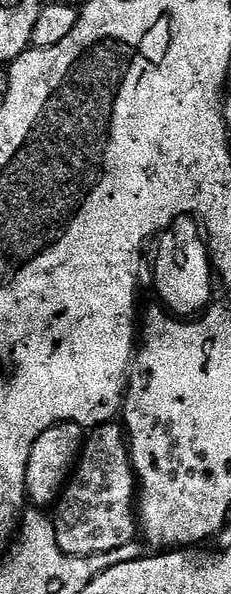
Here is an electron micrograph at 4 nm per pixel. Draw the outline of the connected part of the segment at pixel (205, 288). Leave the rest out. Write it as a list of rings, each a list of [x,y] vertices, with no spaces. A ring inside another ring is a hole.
[[[179,215],[165,234],[153,261],[153,287],[168,312],[177,317],[189,317],[204,310],[212,300],[211,281],[213,269],[205,265],[203,247],[197,241],[197,232],[201,227],[191,215]]]

